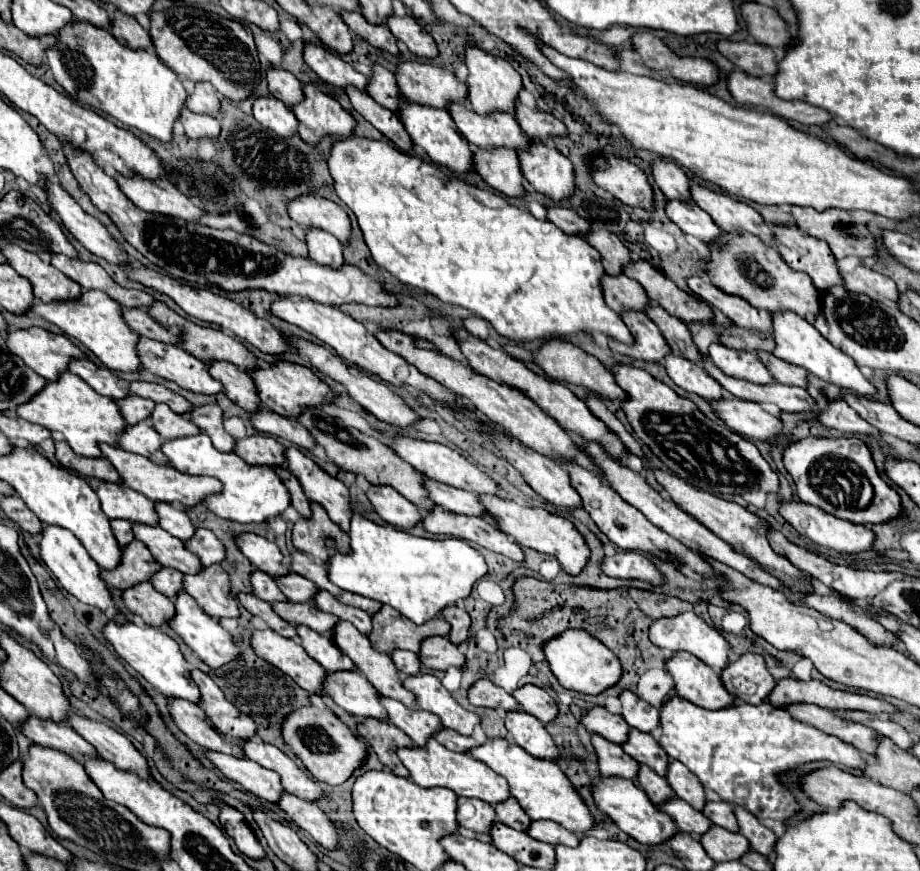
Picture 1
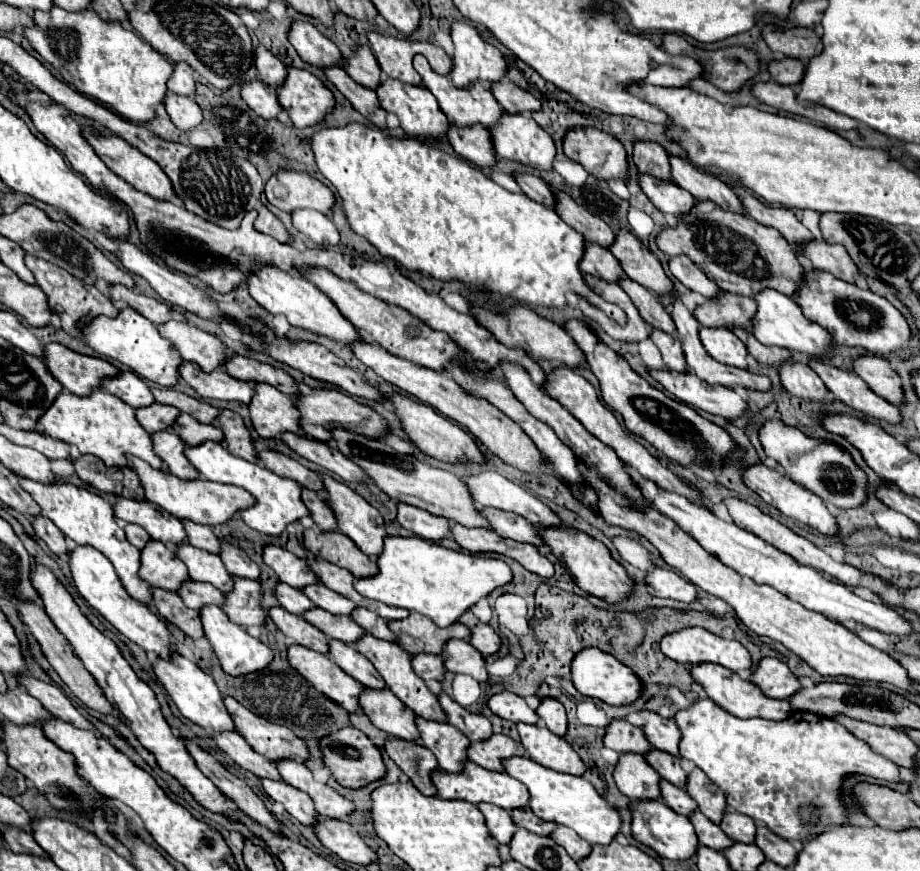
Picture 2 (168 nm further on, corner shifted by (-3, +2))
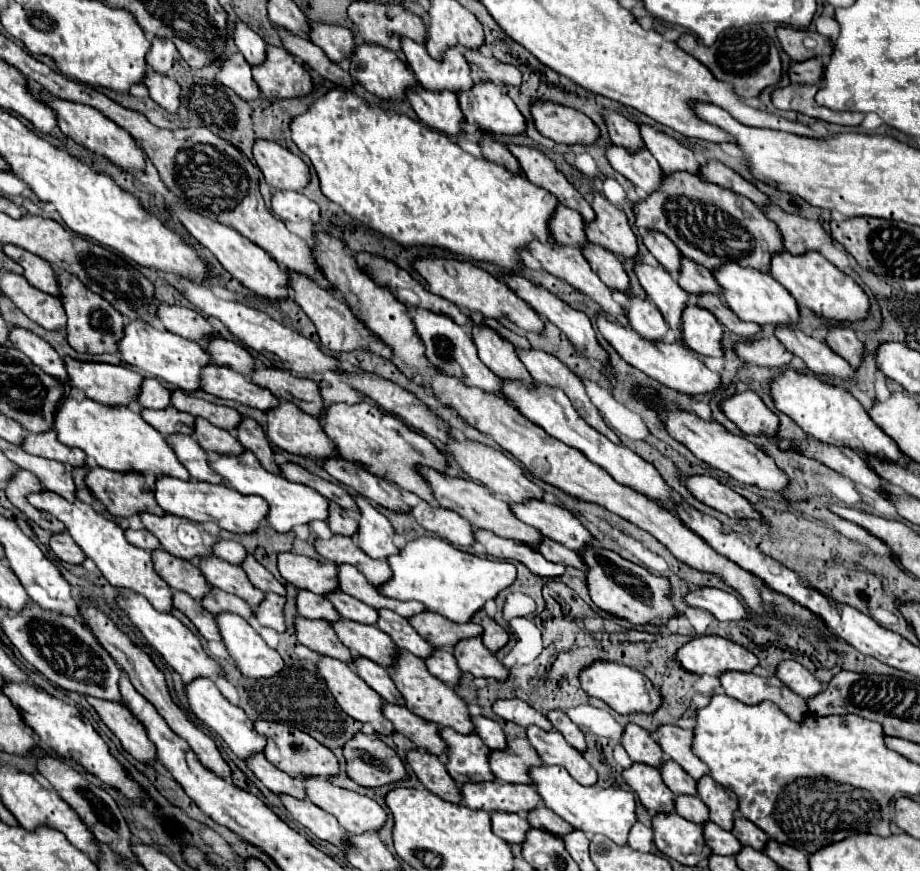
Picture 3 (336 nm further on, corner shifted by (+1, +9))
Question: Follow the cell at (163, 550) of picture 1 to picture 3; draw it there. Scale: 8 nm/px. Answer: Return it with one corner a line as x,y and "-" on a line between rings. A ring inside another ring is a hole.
210,555
210,557
198,559
196,567
206,577
206,581
210,581
212,587
224,589
226,593
234,593
234,595
242,597
250,607
256,607
258,601
264,599
262,597
264,593
248,581
246,573
240,567
230,565
228,561
222,561
222,559

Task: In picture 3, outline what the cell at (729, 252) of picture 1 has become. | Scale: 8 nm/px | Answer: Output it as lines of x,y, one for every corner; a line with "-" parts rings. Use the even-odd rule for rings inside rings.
684,171
666,175
662,189
634,205
634,213
640,233
646,233
646,229
664,233
684,257
698,261
698,265
710,271
720,269
724,261
732,261
742,267
770,273
770,259
784,251
778,227
748,197

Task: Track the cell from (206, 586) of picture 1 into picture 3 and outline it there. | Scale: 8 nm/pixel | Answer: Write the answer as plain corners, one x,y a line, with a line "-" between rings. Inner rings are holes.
266,593
264,601
254,609
254,619
270,629
276,629
282,633
286,629
284,617
282,617
282,607
284,607
284,597
276,593

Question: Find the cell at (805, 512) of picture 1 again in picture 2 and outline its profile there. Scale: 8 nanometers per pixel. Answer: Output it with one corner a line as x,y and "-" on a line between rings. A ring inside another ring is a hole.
756,464
756,466
750,466
742,472
742,482
754,490
764,502
772,504
774,508
778,508
782,514
798,520
798,522
804,522
804,524
810,524
814,526
816,530
820,530
822,534
838,534
838,528
836,528
836,522
834,522
834,516
830,514
830,510
824,506
824,502
812,494
810,490
806,490
802,484
796,484
794,480
790,480
788,476
784,476
782,472
778,470
772,470
764,464

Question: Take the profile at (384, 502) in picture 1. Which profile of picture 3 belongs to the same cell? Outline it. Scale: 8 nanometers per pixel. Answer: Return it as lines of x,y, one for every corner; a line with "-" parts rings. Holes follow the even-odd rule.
420,501
416,507
412,507
410,513
426,531
436,533
438,537
442,537
444,541
448,541
452,545
466,547
466,545
474,543
472,525
450,509
432,507
430,503

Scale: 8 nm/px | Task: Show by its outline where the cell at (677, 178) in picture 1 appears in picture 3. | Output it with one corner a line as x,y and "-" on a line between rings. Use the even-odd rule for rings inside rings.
606,111
604,117
606,117
606,125
608,125
614,145
622,145
624,149
628,149
628,153
636,153
638,149
644,149
638,125
634,121
614,111

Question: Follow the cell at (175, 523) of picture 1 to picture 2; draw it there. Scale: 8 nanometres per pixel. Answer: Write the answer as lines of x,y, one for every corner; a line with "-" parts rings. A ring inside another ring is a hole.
182,520
184,528
186,528
186,534
188,534
188,542
196,548
202,548
206,552
212,552
212,554
220,554
220,540
218,536
206,528
206,526
200,526
200,524
190,524
190,520

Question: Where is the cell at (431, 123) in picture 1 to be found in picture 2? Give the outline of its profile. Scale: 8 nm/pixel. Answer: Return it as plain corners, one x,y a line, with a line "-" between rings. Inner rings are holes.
386,78
378,84
376,94
378,94
382,108
386,112
394,112
400,118
400,124
408,136
444,136
444,132
448,128
448,118
438,108
438,102
434,100
434,94
430,94
428,88

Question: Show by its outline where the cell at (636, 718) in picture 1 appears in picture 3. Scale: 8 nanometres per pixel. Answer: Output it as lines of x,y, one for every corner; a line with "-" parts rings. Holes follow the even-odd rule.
660,725
656,733
660,735
658,745
662,747
664,755
672,757
690,777
700,779
702,775
708,773
708,767
690,751
690,743
692,743
690,729
682,729
676,725

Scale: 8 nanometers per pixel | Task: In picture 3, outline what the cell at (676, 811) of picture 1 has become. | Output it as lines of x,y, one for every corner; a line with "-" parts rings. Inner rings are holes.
712,821
704,823
704,841
716,855
736,855
742,849
740,841
730,833
714,825

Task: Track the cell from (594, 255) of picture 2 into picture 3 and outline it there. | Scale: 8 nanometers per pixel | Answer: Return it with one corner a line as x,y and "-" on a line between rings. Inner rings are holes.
558,205
556,213
550,221
550,231
552,231
552,237
560,245
572,245
572,247
584,249
588,243
584,229
586,229
586,223
584,223
582,215
578,215
578,211

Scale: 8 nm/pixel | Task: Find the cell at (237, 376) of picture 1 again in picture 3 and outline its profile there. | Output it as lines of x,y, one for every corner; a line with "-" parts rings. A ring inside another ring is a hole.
280,401
276,407
266,411
266,415
266,435
272,445
306,457
330,457
336,453
334,443
324,435
320,421
302,413
302,409
290,401

